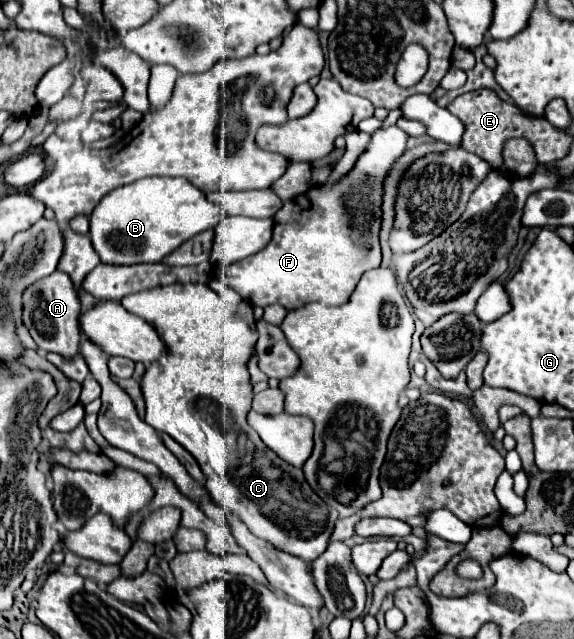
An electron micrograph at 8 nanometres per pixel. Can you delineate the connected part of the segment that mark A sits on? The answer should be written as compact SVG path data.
M54 270L50 276L36 280L30 284L22 294L22 322L28 328L30 336L34 338L36 346L44 352L58 352L66 358L72 358L78 352L80 342L80 298L76 296L78 290L66 272Z

